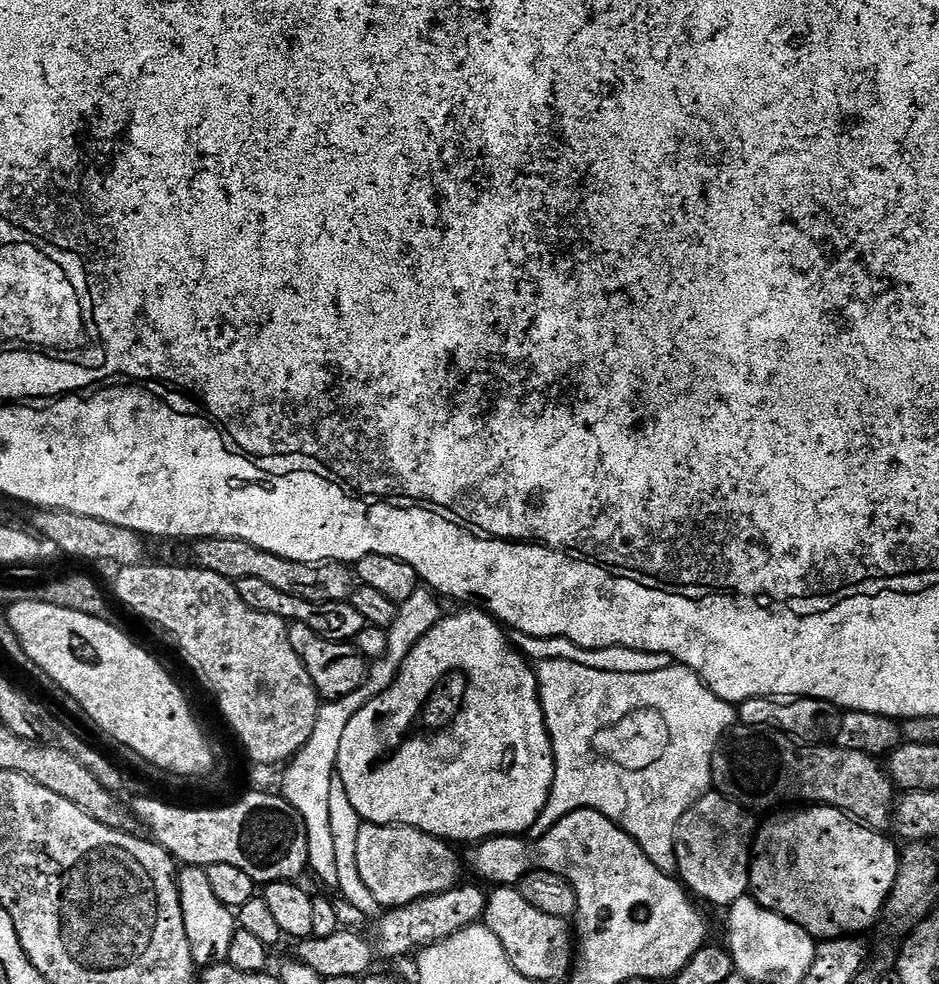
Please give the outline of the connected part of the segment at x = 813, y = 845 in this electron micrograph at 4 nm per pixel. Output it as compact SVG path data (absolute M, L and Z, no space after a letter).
M808 806L796 810L785 820L776 820L758 832L758 848L750 869L754 898L763 908L793 920L817 941L838 940L864 934L872 923L881 919L884 903L898 878L900 852L884 837L883 831L857 822L840 808Z

